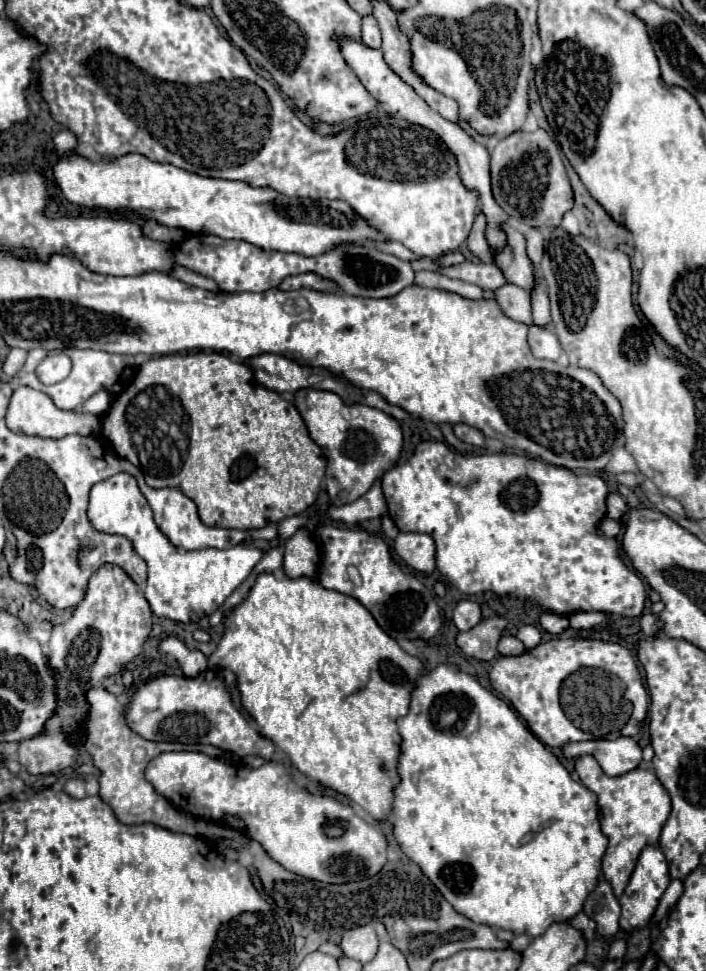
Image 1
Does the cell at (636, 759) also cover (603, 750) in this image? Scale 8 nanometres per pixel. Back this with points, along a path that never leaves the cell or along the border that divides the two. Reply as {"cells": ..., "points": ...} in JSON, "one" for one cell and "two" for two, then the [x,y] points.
{"cells":"one","points":[[636,758],[626,753]]}

